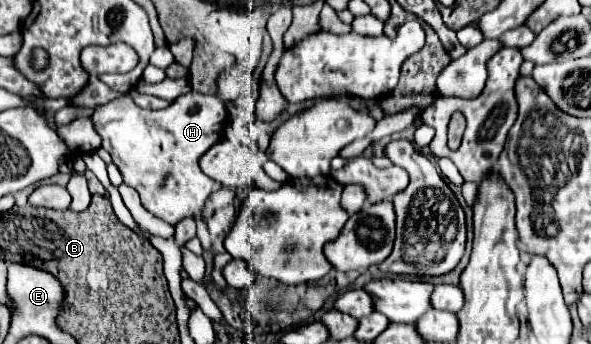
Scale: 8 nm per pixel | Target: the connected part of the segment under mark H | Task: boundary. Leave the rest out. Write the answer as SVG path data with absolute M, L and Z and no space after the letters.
M226 69L218 79L216 95L202 95L202 93L190 91L178 97L176 101L172 101L166 109L158 109L158 111L142 109L130 97L114 99L106 105L94 107L94 113L90 119L94 123L96 133L102 137L102 147L112 155L112 161L120 169L124 183L138 191L142 207L146 211L150 211L152 215L156 215L158 219L170 225L176 225L184 217L200 215L204 201L210 197L210 193L220 189L220 183L210 181L202 173L198 159L208 151L208 147L220 141L222 131L224 131L224 119L226 119L226 103L236 101L242 95L244 87L246 87L246 79L238 77L236 73L230 75L230 71Z

